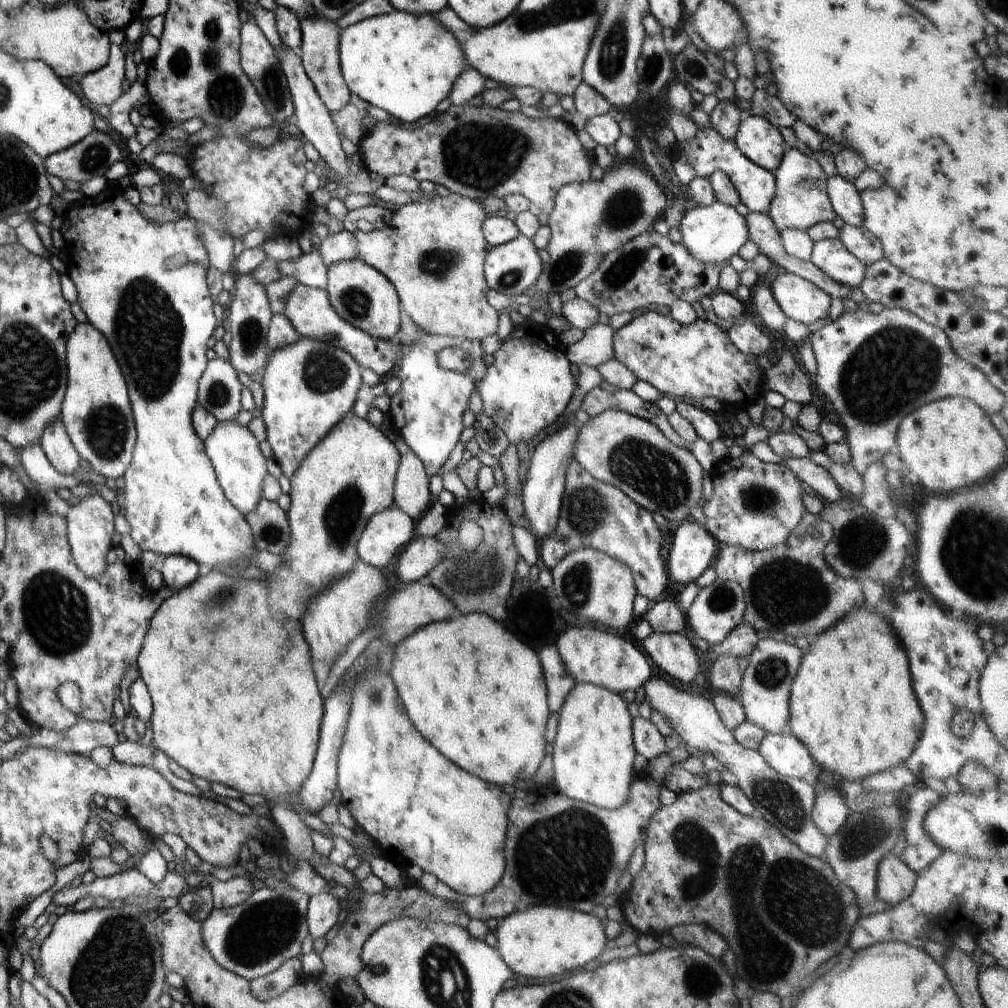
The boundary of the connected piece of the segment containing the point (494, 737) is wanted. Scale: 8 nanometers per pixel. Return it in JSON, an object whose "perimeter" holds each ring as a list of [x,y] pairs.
{"perimeter":[[[467,614],[462,618],[456,618],[454,622],[448,620],[448,622],[438,622],[438,624],[430,624],[430,626],[419,628],[394,648],[395,655],[390,676],[394,681],[396,690],[404,703],[412,724],[432,746],[436,746],[436,750],[439,750],[440,754],[444,754],[448,760],[452,760],[456,766],[468,770],[470,774],[474,774],[478,778],[484,778],[486,782],[501,787],[506,786],[506,784],[514,785],[518,781],[532,783],[538,768],[540,768],[540,762],[544,760],[544,756],[547,754],[544,749],[546,744],[544,734],[546,732],[546,721],[550,716],[550,708],[548,708],[548,700],[546,700],[546,682],[544,682],[544,676],[542,676],[540,658],[530,646],[522,644],[516,636],[512,636],[512,632],[508,632],[502,624],[488,618],[486,614]]]}

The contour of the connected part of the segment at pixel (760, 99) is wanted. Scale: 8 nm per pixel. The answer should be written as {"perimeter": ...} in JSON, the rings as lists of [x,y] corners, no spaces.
{"perimeter":[[[764,89],[756,90],[754,96],[750,100],[749,111],[743,111],[741,108],[740,110],[744,114],[759,116],[764,118],[764,120],[770,121],[777,129],[792,129],[792,126],[794,126],[796,122],[795,116],[792,116],[792,114],[786,110],[786,107],[780,102],[780,99],[777,96],[767,94]]]}

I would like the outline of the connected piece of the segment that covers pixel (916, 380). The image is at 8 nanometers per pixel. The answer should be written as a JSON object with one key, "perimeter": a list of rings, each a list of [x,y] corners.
{"perimeter":[[[860,307],[843,311],[835,321],[810,334],[808,342],[816,358],[816,373],[809,376],[810,380],[826,396],[830,406],[834,406],[848,436],[845,442],[851,452],[851,462],[861,477],[869,465],[895,450],[900,421],[917,408],[946,397],[964,397],[973,400],[990,416],[999,413],[1005,405],[1002,392],[992,386],[981,370],[955,353],[943,330],[901,308],[885,308],[879,314]]]}

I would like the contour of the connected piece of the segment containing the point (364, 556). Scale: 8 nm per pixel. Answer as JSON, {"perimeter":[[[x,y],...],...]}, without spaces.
{"perimeter":[[[396,505],[385,511],[376,513],[366,525],[357,544],[357,553],[360,560],[370,566],[386,570],[384,566],[392,564],[394,558],[399,556],[407,544],[416,536],[416,521],[412,520]]]}

